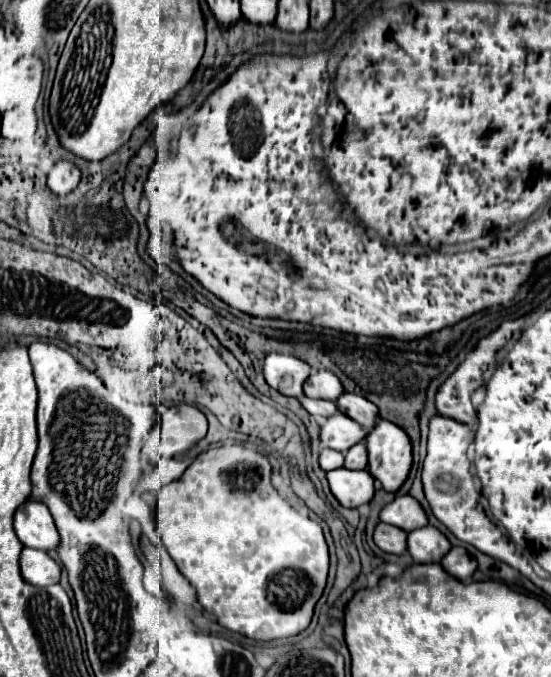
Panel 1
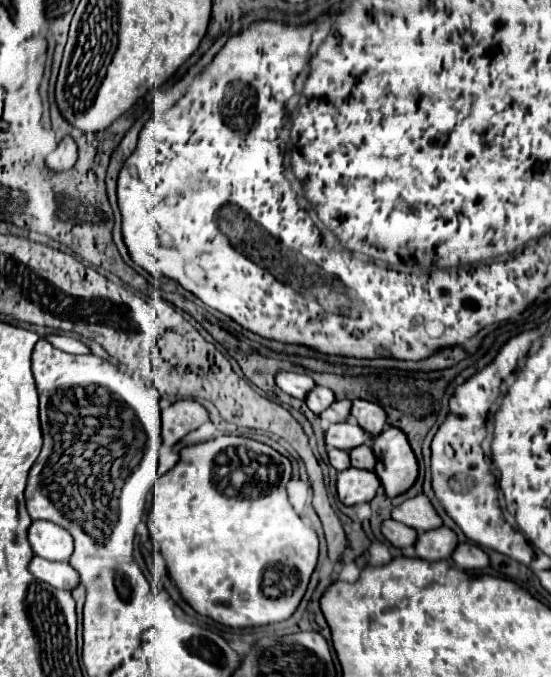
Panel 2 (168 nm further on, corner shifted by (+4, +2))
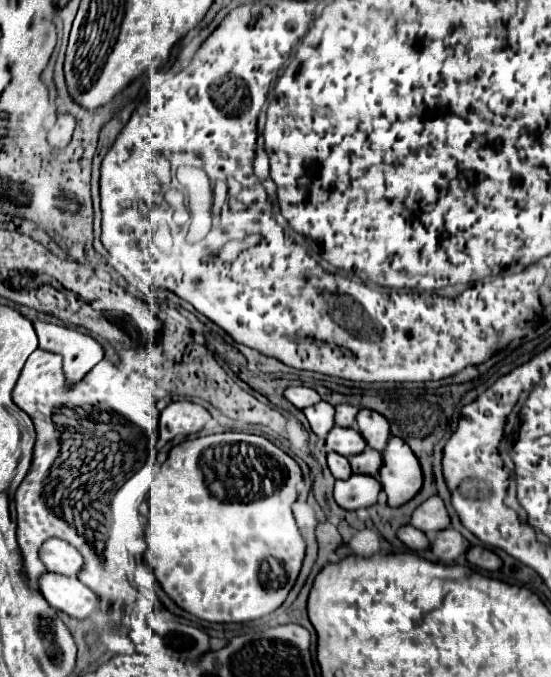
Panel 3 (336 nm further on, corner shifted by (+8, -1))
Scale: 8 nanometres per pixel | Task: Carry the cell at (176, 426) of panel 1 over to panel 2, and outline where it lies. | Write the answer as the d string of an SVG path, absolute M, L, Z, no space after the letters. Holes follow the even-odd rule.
M178 400L162 410L162 438L164 446L174 446L188 432L196 430L208 420L208 412L196 400Z

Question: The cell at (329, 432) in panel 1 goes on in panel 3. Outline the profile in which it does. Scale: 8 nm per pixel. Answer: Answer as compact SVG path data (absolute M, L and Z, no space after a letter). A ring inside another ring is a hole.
M332 427L332 431L326 437L326 447L328 447L328 451L336 451L344 457L350 457L350 455L358 455L360 451L364 451L366 441L354 429Z

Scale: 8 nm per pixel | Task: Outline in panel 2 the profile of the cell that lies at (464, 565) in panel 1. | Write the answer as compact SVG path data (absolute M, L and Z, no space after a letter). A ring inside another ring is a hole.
M472 542L458 544L456 550L452 552L452 560L460 570L480 570L480 568L486 568L490 562L488 554Z

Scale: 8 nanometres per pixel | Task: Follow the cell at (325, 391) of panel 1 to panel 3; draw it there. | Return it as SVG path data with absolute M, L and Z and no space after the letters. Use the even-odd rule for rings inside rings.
M326 401L316 403L314 407L306 407L304 415L310 423L310 429L318 435L318 437L326 437L328 431L334 427L334 407Z

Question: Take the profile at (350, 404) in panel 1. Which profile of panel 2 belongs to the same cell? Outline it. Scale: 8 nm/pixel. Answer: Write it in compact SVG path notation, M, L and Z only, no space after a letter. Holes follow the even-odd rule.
M354 400L352 402L352 412L350 412L356 422L372 436L380 434L386 426L386 412L382 406L368 402L368 400Z

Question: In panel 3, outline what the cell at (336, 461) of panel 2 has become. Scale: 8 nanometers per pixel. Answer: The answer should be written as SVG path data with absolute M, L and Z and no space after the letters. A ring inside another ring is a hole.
M328 453L328 467L336 479L348 479L352 475L348 459L338 453Z

